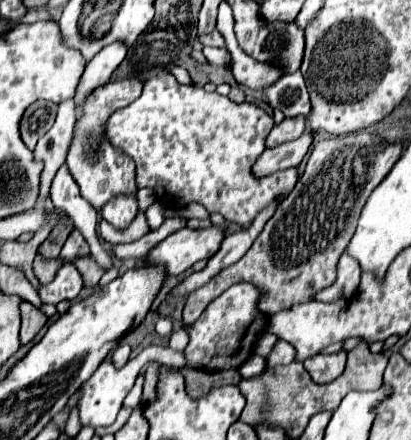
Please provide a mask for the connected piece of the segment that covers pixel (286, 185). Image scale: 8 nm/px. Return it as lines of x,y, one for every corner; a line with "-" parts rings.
161,74
161,76
149,78
149,80
145,82
143,94
141,94
133,104
129,104
129,106
123,108
123,110
117,110
117,112
109,118
109,122
107,122
107,136
109,136
109,140
111,140
113,146
121,148
127,156
131,156
131,158
135,160
135,166
137,166
137,184
139,184
141,188
153,188
157,200
159,200
163,206
169,206
171,210
179,210
179,208
185,208
185,206
191,204
191,202
197,202
197,204
205,206
207,212
219,212
227,222
233,222
233,224
237,224
237,226
249,226
251,220
259,214
259,210
263,210
265,206
269,206
269,204
271,204
273,200
277,200
279,196
287,196
287,194
293,190
295,182
297,182
297,170
295,170
295,168
275,172
275,174
271,174
271,176
267,176
267,178
261,178
261,180
253,178
253,174
251,174
253,162
255,162
255,160
259,158
259,154
265,150
265,138
267,138
267,134
269,134
271,128
273,128
273,118
271,118
269,114
265,114
265,112
263,112
259,106
255,106
255,104
249,104
249,102
245,102
245,104
233,104
229,98
219,96
217,92
209,94
209,92
205,92
201,86
183,86
183,84
179,84
171,74

